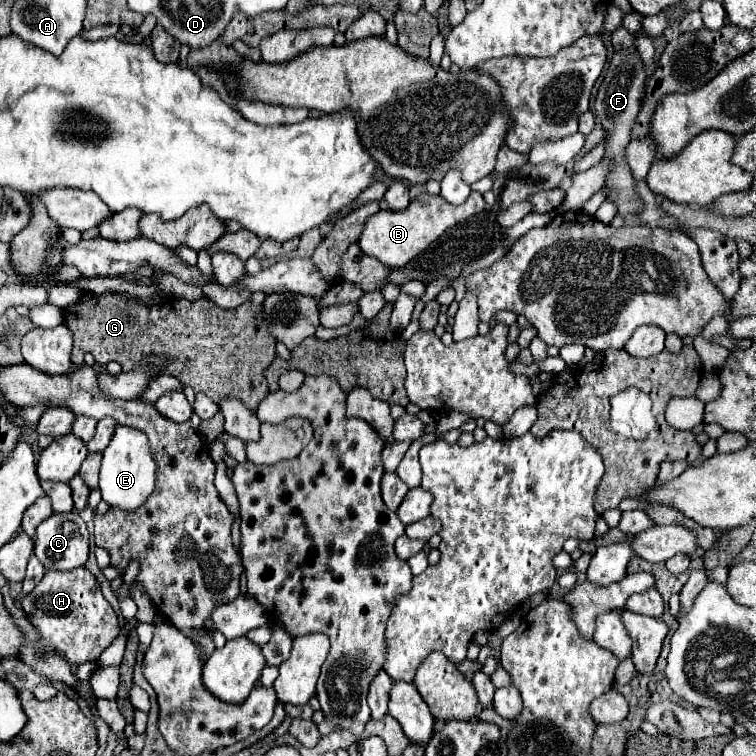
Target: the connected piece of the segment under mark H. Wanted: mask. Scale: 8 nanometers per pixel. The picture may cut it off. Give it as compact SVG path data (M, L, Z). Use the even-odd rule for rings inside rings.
M85 567L73 571L47 571L33 593L23 597L21 605L29 613L33 627L41 633L43 643L63 653L71 665L97 661L121 631L113 607L105 601L97 579Z

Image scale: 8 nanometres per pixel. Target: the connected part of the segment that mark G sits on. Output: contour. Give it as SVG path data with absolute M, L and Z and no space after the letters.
M85 293L85 297L79 303L71 305L65 311L65 323L73 333L73 365L81 365L83 355L91 353L95 357L95 363L101 367L109 361L117 361L125 371L129 371L143 363L143 355L155 353L171 357L171 373L181 381L183 387L191 387L195 393L205 393L211 401L217 401L217 405L223 397L239 397L239 401L243 401L247 409L257 411L259 401L263 401L263 397L269 391L263 373L267 365L271 365L271 361L275 359L275 339L263 323L261 305L253 305L251 301L245 301L241 307L233 311L223 311L205 297L199 301L165 297L163 303L145 307L139 305L135 299L121 299L115 295L95 297L93 293Z

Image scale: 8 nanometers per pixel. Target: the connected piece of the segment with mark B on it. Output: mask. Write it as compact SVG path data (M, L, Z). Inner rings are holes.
M471 193L463 205L451 205L441 195L427 195L413 199L409 207L401 213L395 211L379 211L375 213L363 229L363 237L359 239L359 247L371 255L377 257L383 265L397 269L407 265L413 257L423 253L437 237L441 237L447 229L457 225L459 221L465 221L467 217L473 217L485 209L485 201L481 193Z

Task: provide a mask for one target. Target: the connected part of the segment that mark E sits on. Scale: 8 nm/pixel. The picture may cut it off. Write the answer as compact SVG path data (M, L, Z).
M117 425L109 447L103 451L103 463L101 463L99 477L101 477L99 489L101 489L103 501L109 507L135 513L135 509L139 509L143 501L147 501L147 497L155 489L155 461L149 451L147 437L137 429Z

